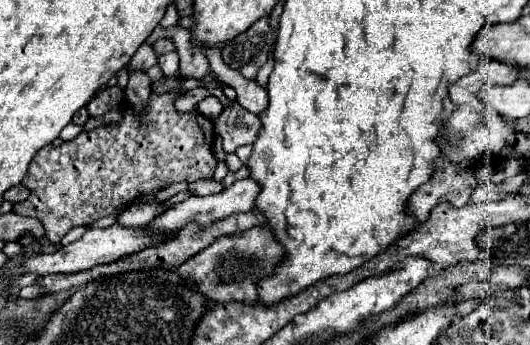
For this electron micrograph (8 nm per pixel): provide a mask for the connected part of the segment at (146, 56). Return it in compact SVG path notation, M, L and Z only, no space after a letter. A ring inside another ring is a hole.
M142 44L142 48L132 56L132 60L130 60L130 66L134 66L134 68L144 68L144 70L148 70L150 66L154 66L154 64L158 64L158 54L154 52L154 48L152 48L152 44Z

